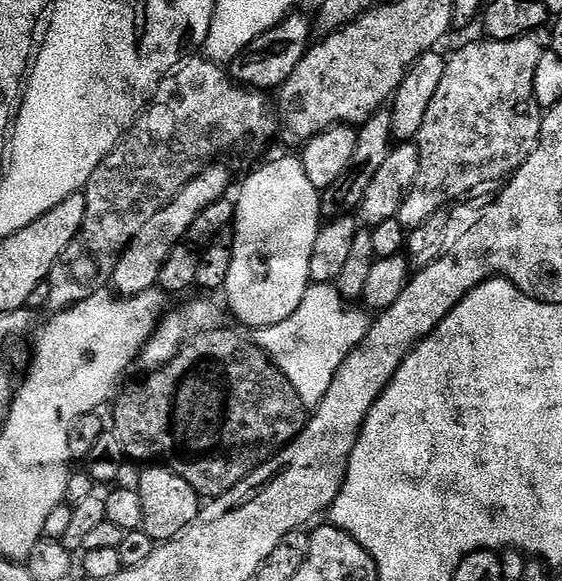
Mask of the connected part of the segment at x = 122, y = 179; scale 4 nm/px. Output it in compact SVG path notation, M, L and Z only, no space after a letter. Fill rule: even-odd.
M199 58L185 59L170 76L165 76L156 89L154 103L140 113L140 119L128 129L127 136L94 170L84 189L86 218L78 234L62 250L58 262L50 270L47 283L52 293L48 308L53 313L63 312L78 302L90 298L95 292L105 291L111 285L112 275L134 238L138 238L142 226L158 214L168 203L194 179L202 169L207 168L223 152L244 144L248 136L252 140L264 140L278 128L274 119L274 104L263 92L241 86L215 60Z

